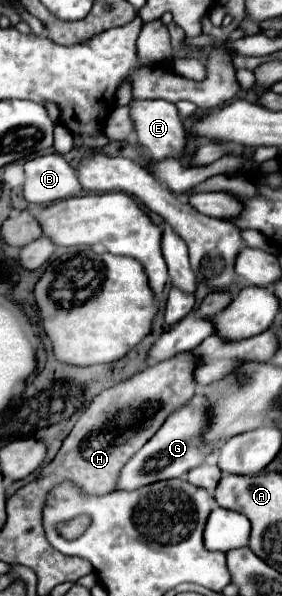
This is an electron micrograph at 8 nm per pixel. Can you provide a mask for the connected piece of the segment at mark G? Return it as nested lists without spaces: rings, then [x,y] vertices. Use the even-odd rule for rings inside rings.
[[[196,393],[194,399],[188,403],[188,407],[182,407],[176,411],[176,415],[170,415],[170,419],[166,419],[166,423],[160,427],[158,435],[154,435],[154,439],[150,439],[150,443],[146,443],[120,471],[116,489],[120,491],[134,491],[138,487],[144,485],[152,485],[156,481],[164,481],[164,479],[174,479],[180,477],[184,473],[188,473],[192,467],[202,465],[202,461],[210,455],[212,447],[204,445],[202,441],[202,433],[208,425],[206,419],[206,399],[202,393]]]

